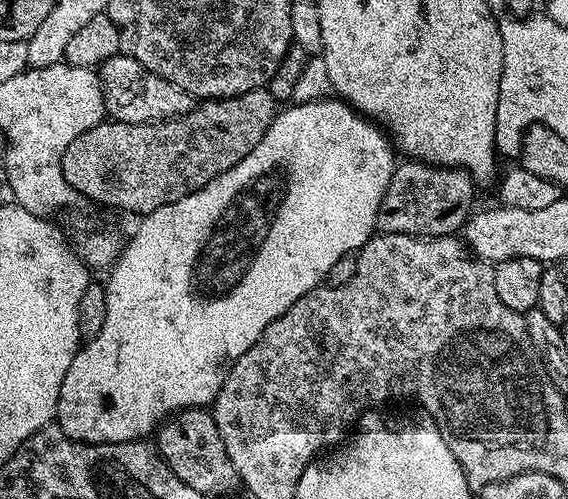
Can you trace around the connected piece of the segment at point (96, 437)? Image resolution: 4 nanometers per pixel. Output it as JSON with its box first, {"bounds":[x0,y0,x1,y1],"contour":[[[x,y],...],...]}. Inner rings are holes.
{"bounds":[57,97,396,443],"contour":[[[323,97],[310,103],[294,103],[286,105],[274,116],[272,125],[268,125],[268,133],[232,169],[220,173],[208,185],[188,193],[188,197],[180,197],[180,201],[157,207],[137,220],[138,228],[134,236],[125,240],[124,246],[114,266],[109,268],[107,279],[104,279],[106,300],[108,301],[108,317],[104,317],[104,329],[95,339],[79,346],[72,365],[68,365],[68,373],[64,373],[64,385],[60,385],[58,398],[57,426],[78,443],[133,443],[139,437],[153,432],[167,417],[187,411],[189,407],[205,408],[213,404],[220,393],[220,385],[224,385],[224,377],[232,369],[232,365],[264,333],[264,329],[276,317],[280,317],[304,293],[319,286],[325,280],[328,269],[340,261],[340,257],[354,255],[370,240],[378,227],[378,210],[384,197],[384,189],[388,189],[388,181],[396,166],[395,148],[392,139],[379,124],[358,114],[349,103],[337,97]]]}

